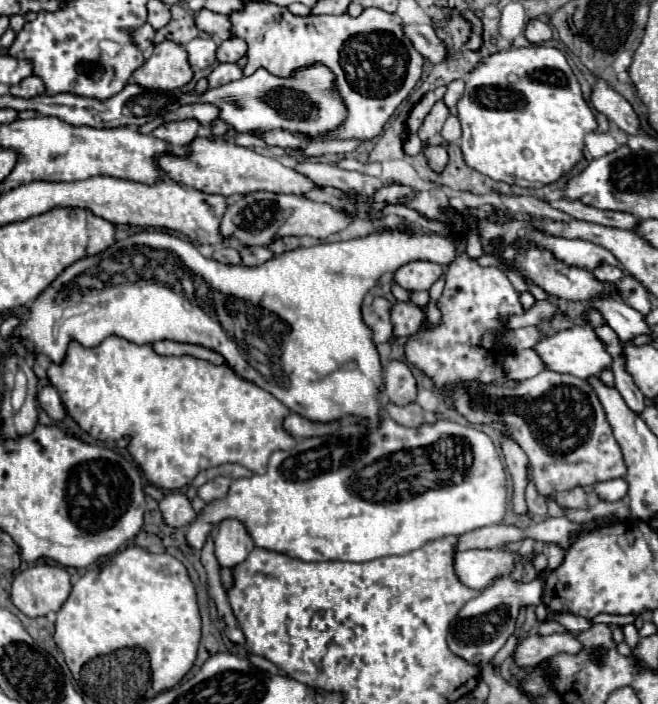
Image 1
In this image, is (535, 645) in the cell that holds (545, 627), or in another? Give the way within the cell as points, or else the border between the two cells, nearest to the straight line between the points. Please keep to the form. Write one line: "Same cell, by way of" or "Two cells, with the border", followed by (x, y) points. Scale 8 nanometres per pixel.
Two cells, with the border (538, 634), (540, 636), (547, 636), (550, 634), (566, 633), (567, 631)

